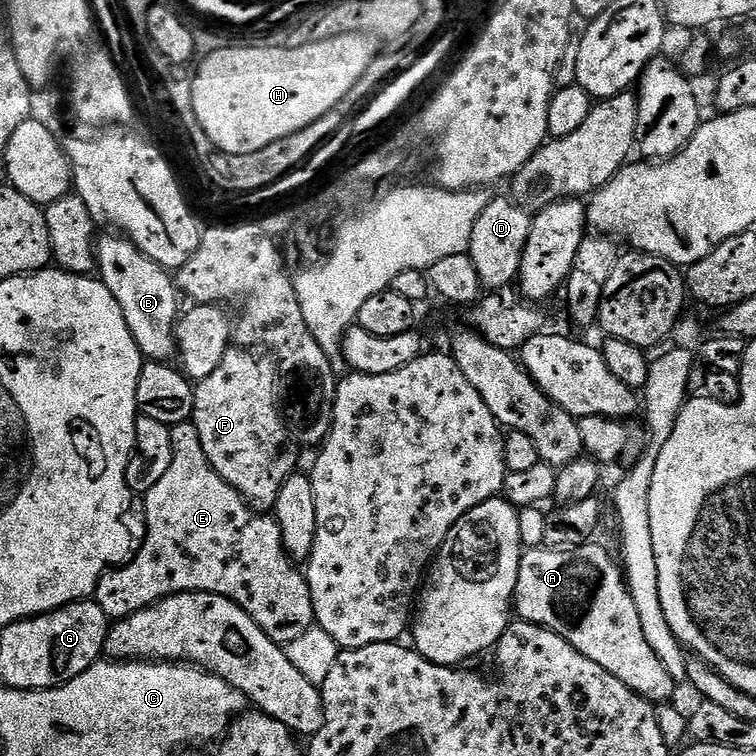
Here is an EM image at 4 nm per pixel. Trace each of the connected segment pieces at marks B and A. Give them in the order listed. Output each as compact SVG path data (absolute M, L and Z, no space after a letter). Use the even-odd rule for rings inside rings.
M120 234L102 235L95 241L95 258L98 269L99 279L104 281L106 290L114 294L118 306L122 306L122 314L126 318L126 326L134 338L134 342L139 346L140 351L144 353L148 360L159 360L168 362L177 355L176 351L176 321L178 311L176 312L176 296L178 289L170 275L169 269L163 268L158 262L146 258L142 250L138 250L132 245L131 240Z
M589 542L577 548L550 548L541 546L527 549L520 557L518 566L518 582L514 597L514 612L519 619L537 624L543 628L554 630L578 654L586 654L590 662L598 662L602 670L610 670L618 682L630 686L644 700L653 706L667 705L678 688L678 682L658 662L658 654L654 654L650 642L646 642L646 634L642 634L642 618L638 618L638 606L634 606L634 598L628 593L621 565L597 542Z

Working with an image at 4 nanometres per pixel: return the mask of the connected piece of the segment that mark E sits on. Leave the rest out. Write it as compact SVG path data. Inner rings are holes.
M191 422L171 425L172 457L166 474L150 491L143 493L142 511L144 514L144 545L128 561L126 566L104 573L96 587L95 602L113 621L122 620L138 610L148 608L159 600L179 592L209 592L222 598L230 598L275 644L286 646L306 634L314 627L316 615L314 602L310 598L307 575L300 572L291 556L284 549L280 527L275 515L257 512L218 475L210 466L198 442L198 430Z

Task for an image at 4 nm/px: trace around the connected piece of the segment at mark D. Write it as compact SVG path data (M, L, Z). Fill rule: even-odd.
M489 199L486 210L482 210L482 214L478 214L478 222L474 222L474 234L470 234L467 251L474 262L474 270L478 270L481 289L510 288L517 283L531 225L532 216L515 200Z

